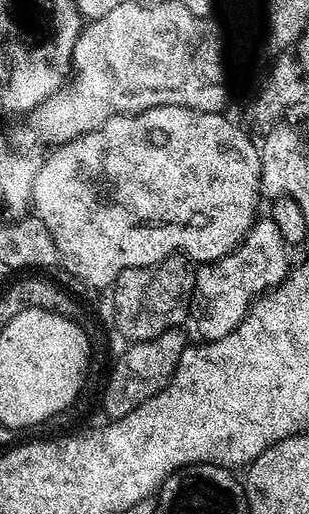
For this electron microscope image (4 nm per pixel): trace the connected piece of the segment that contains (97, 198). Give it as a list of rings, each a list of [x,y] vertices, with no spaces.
[[[160,105],[145,109],[141,113],[121,113],[117,117],[107,119],[95,131],[83,133],[80,137],[56,146],[53,153],[40,166],[36,166],[33,175],[32,212],[41,220],[43,227],[51,233],[55,241],[60,264],[73,277],[78,277],[85,285],[93,289],[108,290],[117,276],[128,269],[147,267],[162,261],[164,257],[184,255],[193,263],[208,263],[223,259],[238,248],[241,240],[249,234],[249,228],[258,220],[257,200],[262,200],[261,192],[261,154],[255,148],[255,141],[248,137],[237,125],[232,125],[225,118],[224,112],[204,113],[178,105]]]

